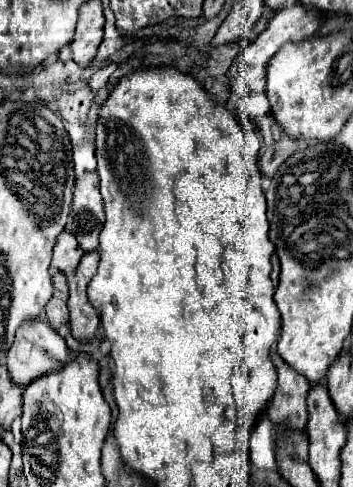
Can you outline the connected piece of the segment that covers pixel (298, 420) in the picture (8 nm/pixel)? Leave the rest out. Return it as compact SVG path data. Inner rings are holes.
M274 348L270 350L270 360L278 372L278 386L266 414L274 422L274 426L286 422L292 428L304 430L308 422L306 392L310 388L310 382L302 374L292 370Z

